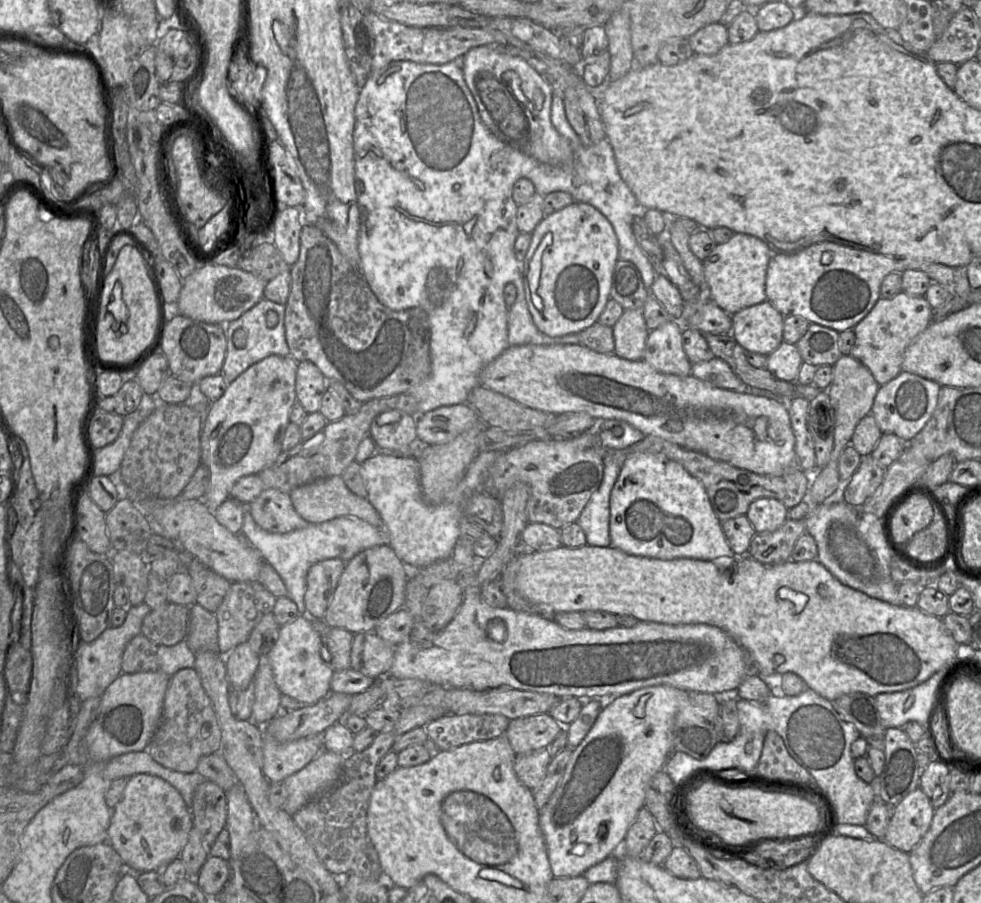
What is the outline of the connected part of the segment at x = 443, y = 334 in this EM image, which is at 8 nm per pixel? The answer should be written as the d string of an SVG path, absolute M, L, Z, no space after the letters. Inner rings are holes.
M453 60L445 64L420 64L413 61L395 61L379 71L373 71L366 79L365 84L360 88L359 97L354 110L354 118L354 169L357 202L360 213L358 236L358 252L360 258L359 271L375 296L386 307L394 311L415 307L425 310L428 315L432 371L425 382L407 391L407 393L411 394L418 402L419 415L442 406L467 403L471 390L480 385L480 373L482 369L504 352L509 347L509 344L512 346L519 345L520 343L558 345L580 340L579 333L560 337L550 337L540 332L535 326L529 312L525 298L522 263L516 259L514 252L515 240L520 232L516 223L518 205L513 200L512 191L514 183L518 179L525 177L531 180L535 186L536 192L542 196L546 196L554 191L563 191L569 193L574 201L588 203L595 207L607 218L614 229L618 239L619 259L630 261L638 268L644 286L647 289L650 289L653 284L657 274L650 259L645 255L637 243L632 230L634 216L641 212L641 207L632 191L620 176L612 145L608 139L603 139L593 146L584 146L567 120L564 101L559 96L552 96L550 118L554 128L561 136L568 139L573 150L573 160L571 163L565 165L550 165L539 162L506 145L489 131L481 120L476 102L464 80L460 60ZM508 283L513 283L516 287L516 300L510 308L507 307L504 300L504 287Z

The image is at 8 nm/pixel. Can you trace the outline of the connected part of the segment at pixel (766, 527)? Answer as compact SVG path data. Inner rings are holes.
M775 498L754 500L745 514L756 533L773 532L788 519L789 509Z

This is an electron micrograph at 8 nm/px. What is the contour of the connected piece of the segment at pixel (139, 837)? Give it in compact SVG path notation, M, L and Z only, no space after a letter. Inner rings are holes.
M146 773L127 778L121 800L111 809L106 842L134 874L160 872L179 855L193 827L191 811L181 794L165 780Z

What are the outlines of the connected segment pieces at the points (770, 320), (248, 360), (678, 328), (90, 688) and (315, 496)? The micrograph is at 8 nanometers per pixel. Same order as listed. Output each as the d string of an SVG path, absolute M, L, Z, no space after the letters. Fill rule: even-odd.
M768 300L731 316L731 335L746 352L768 356L783 342L785 317Z
M263 297L238 319L225 325L227 347L220 373L223 375L227 384L234 381L251 365L270 355L290 356L290 349L285 334L285 312L286 306L284 304L279 304ZM271 310L277 312L279 318L277 325L273 328L269 328L266 324L266 315Z
M671 319L648 334L643 360L665 374L688 376L692 371L682 345L683 325Z
M145 603L129 605L124 622L118 626L108 626L94 641L84 642L78 636L78 648L74 649L77 685L75 693L82 703L89 698L100 698L105 689L121 673L122 655L128 642L141 633L144 617L152 609Z
M342 476L319 479L293 489L290 498L295 511L309 523L322 523L341 516L356 516L383 531L383 522L367 498L352 493Z

